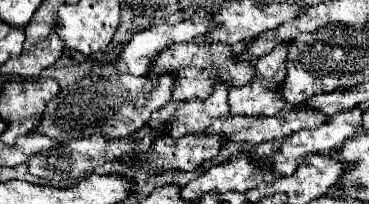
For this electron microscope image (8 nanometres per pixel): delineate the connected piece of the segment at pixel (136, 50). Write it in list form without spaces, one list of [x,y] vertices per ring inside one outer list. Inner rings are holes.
[[[203,19],[203,21],[183,21],[177,25],[155,25],[155,27],[138,32],[121,51],[125,63],[119,69],[123,73],[147,75],[149,61],[153,61],[155,55],[161,53],[165,47],[173,43],[191,41],[199,35],[203,37],[205,33],[213,31],[213,27],[215,23],[211,19]]]

